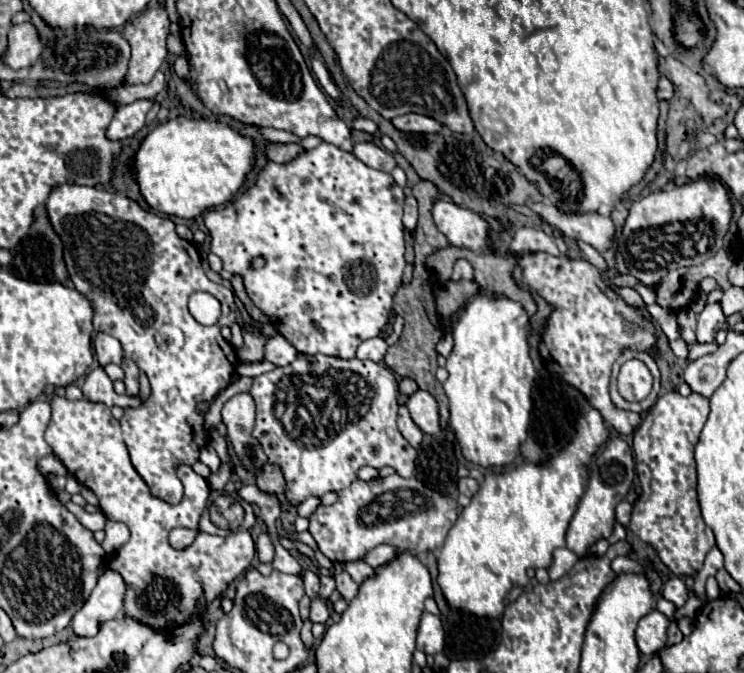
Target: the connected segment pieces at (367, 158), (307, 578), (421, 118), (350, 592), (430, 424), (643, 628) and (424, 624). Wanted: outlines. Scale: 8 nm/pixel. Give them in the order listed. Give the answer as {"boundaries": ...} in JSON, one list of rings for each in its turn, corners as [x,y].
{"boundaries":[[[[358,143],[358,145],[354,145],[354,155],[362,163],[366,163],[368,167],[374,167],[374,169],[380,169],[380,171],[386,171],[386,173],[390,173],[396,167],[396,161],[394,161],[392,153],[388,153],[386,149],[376,147],[374,143]]],[[[304,571],[302,579],[304,579],[304,591],[306,591],[306,595],[308,597],[314,597],[318,593],[318,587],[320,587],[318,575],[314,571]]],[[[418,113],[394,117],[392,125],[404,133],[438,133],[442,129],[442,125],[436,119],[428,115],[418,115]]],[[[342,571],[342,575],[336,575],[334,579],[336,579],[336,589],[342,593],[342,597],[346,601],[354,599],[354,595],[358,593],[358,583],[346,571]]],[[[416,391],[410,395],[406,403],[414,423],[428,435],[440,433],[440,423],[438,423],[438,405],[436,399],[428,391]]],[[[652,609],[648,615],[644,615],[638,621],[638,629],[636,629],[636,643],[640,653],[654,655],[656,651],[660,651],[668,641],[668,635],[666,635],[668,625],[670,625],[670,619],[662,615],[658,609]]],[[[422,613],[420,625],[416,631],[416,649],[424,651],[426,655],[434,655],[444,647],[444,629],[440,617],[432,613]]]]}

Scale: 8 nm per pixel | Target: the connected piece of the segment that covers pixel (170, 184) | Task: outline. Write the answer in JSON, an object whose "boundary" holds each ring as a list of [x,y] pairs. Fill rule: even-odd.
{"boundary":[[[178,115],[158,125],[140,143],[134,157],[140,193],[154,211],[194,219],[210,207],[230,201],[254,169],[254,141],[230,125],[214,119]]]}

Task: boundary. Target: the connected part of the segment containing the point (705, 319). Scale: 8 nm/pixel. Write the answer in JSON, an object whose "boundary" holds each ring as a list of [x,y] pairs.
{"boundary":[[[712,303],[712,305],[706,305],[704,311],[698,315],[698,329],[696,329],[696,337],[698,337],[698,343],[708,343],[708,341],[714,341],[716,337],[716,331],[722,329],[726,323],[726,317],[722,313],[722,307],[720,303]]]}

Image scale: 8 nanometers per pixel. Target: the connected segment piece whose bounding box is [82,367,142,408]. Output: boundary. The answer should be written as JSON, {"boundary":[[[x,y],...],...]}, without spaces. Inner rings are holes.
{"boundary":[[[96,367],[94,371],[88,373],[88,377],[82,385],[82,393],[88,401],[98,401],[98,403],[104,403],[108,407],[138,407],[142,403],[137,396],[118,395],[114,391],[112,379],[106,375],[104,367]]]}

